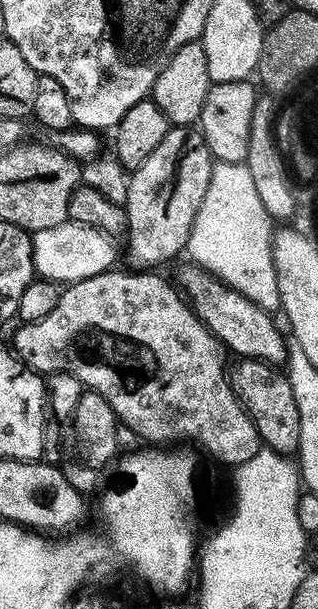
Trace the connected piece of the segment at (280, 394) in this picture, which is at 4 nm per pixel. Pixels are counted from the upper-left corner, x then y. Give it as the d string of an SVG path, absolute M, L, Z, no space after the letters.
M238 358L235 363L228 370L230 387L253 420L261 445L278 454L293 455L300 444L300 413L287 375L279 367L255 358Z

